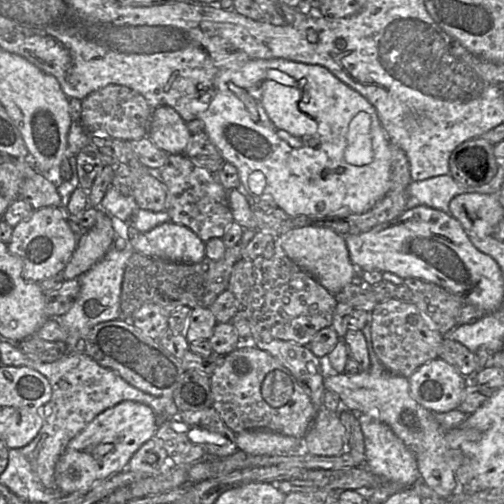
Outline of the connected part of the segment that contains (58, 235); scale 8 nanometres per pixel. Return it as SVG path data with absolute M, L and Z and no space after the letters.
M43 207L13 227L8 250L23 262L23 275L27 280L40 282L62 273L77 246L77 236L61 207Z

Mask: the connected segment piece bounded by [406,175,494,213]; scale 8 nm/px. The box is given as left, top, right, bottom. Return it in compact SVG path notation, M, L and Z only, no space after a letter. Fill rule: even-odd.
M441 175L421 181L412 181L407 187L407 209L416 206L428 206L444 213L449 213L450 201L457 195L477 192L494 194L494 189L484 184L481 186L465 186L456 182L451 175Z

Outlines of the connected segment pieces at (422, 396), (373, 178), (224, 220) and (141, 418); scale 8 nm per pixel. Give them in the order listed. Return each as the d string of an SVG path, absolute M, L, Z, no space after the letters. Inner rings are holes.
M432 359L408 378L410 394L433 413L458 409L468 379L443 359Z
M256 59L248 61L240 67L232 67L226 72L221 72L208 108L199 114L197 119L204 122L204 132L218 148L225 161L232 163L237 168L241 191L254 198L255 208L257 208L259 200L273 198L278 208L290 216L342 218L368 211L390 191L390 140L381 125L376 109L364 96L322 66L283 59Z
M185 153L169 155L166 164L154 172L165 185L166 211L171 222L191 229L204 243L211 238L223 238L234 220L228 203L228 191L217 180L216 174L195 164Z
M122 401L98 414L68 443L55 467L56 487L62 495L84 492L94 484L120 473L135 452L155 436L157 415L147 405Z

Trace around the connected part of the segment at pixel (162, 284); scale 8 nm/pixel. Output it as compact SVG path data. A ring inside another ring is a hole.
M235 245L226 248L221 259L212 260L206 256L198 263L173 262L135 252L128 261L122 282L122 318L131 319L132 314L144 304L155 304L169 315L181 306L191 309L210 307L218 295L228 289L232 269L245 247Z

